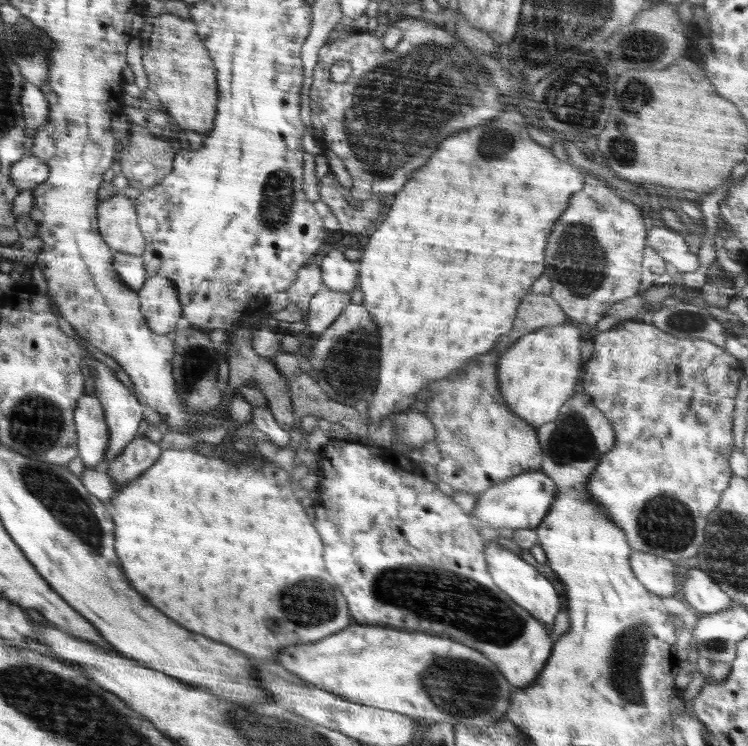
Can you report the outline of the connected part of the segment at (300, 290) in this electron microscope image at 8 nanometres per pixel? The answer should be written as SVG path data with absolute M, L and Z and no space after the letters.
M312 257L298 269L294 283L285 290L289 300L294 302L304 314L309 312L309 302L312 296L324 286L321 274L318 259Z

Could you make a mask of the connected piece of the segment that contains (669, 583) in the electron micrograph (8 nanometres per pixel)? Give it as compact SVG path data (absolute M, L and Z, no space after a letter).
M631 549L630 566L638 580L652 594L659 597L679 597L676 592L676 572L672 561Z

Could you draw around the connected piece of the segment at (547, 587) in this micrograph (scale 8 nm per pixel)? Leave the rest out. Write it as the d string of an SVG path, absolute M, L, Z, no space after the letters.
M486 541L484 554L488 572L494 584L512 598L516 604L530 612L532 617L542 621L542 624L552 631L554 618L560 612L560 601L562 600L558 592L554 590L552 582L536 570L532 564L524 561L514 552L502 548L497 542Z

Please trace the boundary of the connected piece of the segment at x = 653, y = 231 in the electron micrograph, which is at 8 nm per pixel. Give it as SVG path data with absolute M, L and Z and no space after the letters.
M656 226L646 230L645 243L658 251L669 264L669 268L684 273L694 272L700 268L698 255L689 251L685 235L668 226Z

